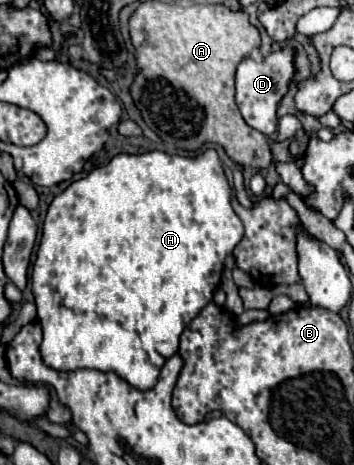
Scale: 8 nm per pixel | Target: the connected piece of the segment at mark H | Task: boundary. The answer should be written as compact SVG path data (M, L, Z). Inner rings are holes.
M150 151L146 155L118 155L114 157L108 165L104 167L98 167L94 169L90 175L86 175L84 179L80 181L74 181L68 189L64 189L64 193L60 193L52 203L50 203L50 209L46 213L46 219L44 219L44 229L42 229L42 241L40 241L40 247L38 247L38 253L36 253L36 263L32 267L32 293L34 293L34 301L36 301L36 307L38 307L38 323L42 327L42 343L40 343L40 355L42 355L42 361L52 367L52 369L58 369L58 371L76 371L76 369L98 369L98 371L104 371L104 373L116 373L120 379L128 381L132 387L136 387L138 391L148 391L156 385L156 379L160 375L160 369L162 365L178 351L178 339L180 339L180 333L184 331L186 327L186 321L192 321L206 303L212 301L212 295L220 283L220 273L222 273L222 265L224 265L224 259L226 255L232 253L232 249L240 243L242 235L244 235L244 227L242 227L242 221L238 219L238 215L234 213L232 205L230 205L230 197L232 197L232 187L224 175L224 169L222 169L222 163L216 155L216 151L204 151L200 157L180 157L180 155L168 155L168 153L162 153L162 151Z

